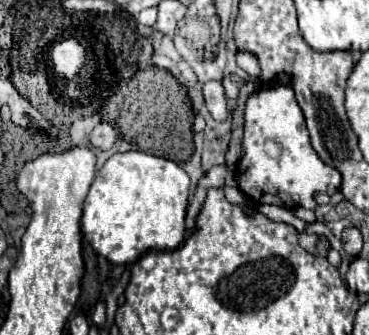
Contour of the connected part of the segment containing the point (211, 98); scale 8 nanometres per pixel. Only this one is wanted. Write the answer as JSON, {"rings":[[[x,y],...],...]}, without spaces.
{"rings":[[[209,81],[203,85],[203,99],[205,105],[215,121],[225,121],[227,117],[227,101],[223,93],[223,85],[219,81]]]}

